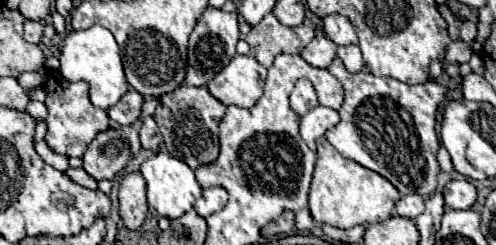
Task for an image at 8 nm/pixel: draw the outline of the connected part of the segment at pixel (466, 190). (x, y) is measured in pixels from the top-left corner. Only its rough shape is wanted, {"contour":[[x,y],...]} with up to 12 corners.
{"contour":[[466,179],[444,185],[448,209],[470,209],[476,187]]}

